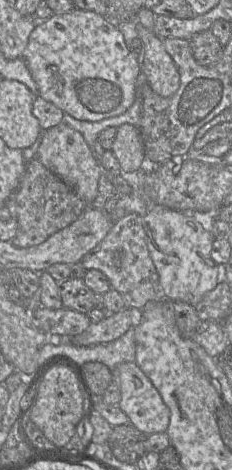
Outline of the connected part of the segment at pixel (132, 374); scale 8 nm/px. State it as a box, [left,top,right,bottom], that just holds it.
[113,362,170,435]

